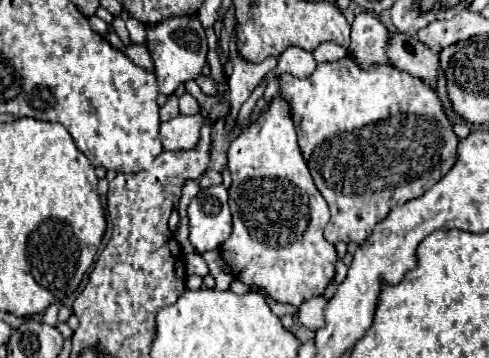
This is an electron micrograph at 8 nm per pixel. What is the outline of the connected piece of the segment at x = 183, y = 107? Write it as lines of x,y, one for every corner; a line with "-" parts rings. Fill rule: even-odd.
184,94
182,98
180,98
180,114
184,114
184,116
194,116
196,112
198,112
198,102
196,102
196,98
194,96
190,96
190,94

